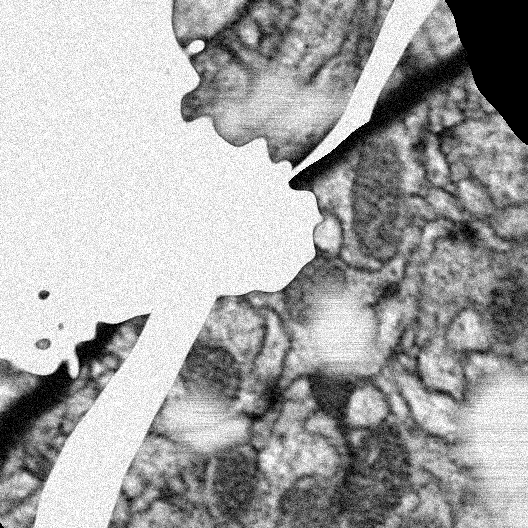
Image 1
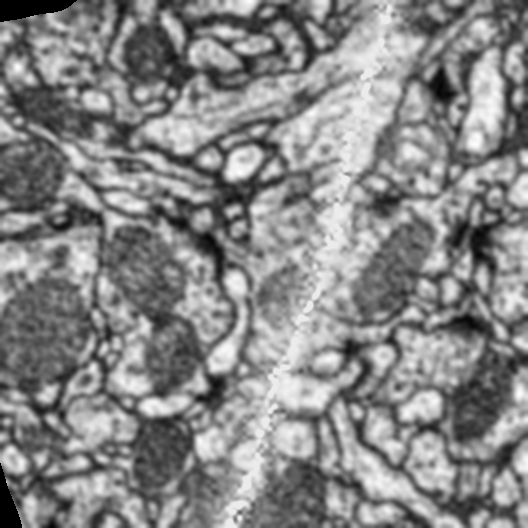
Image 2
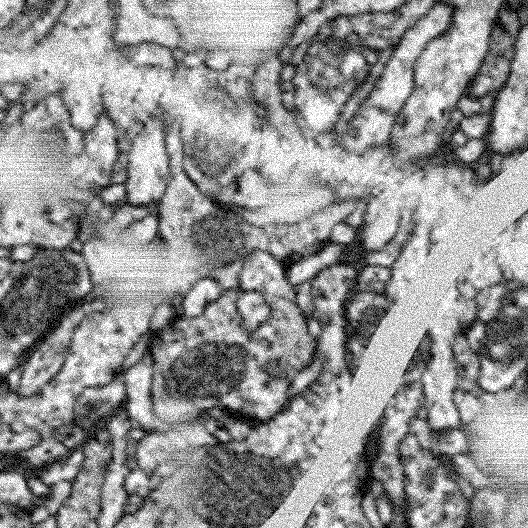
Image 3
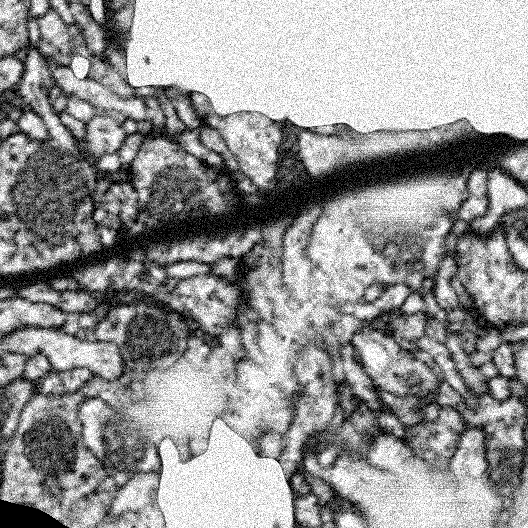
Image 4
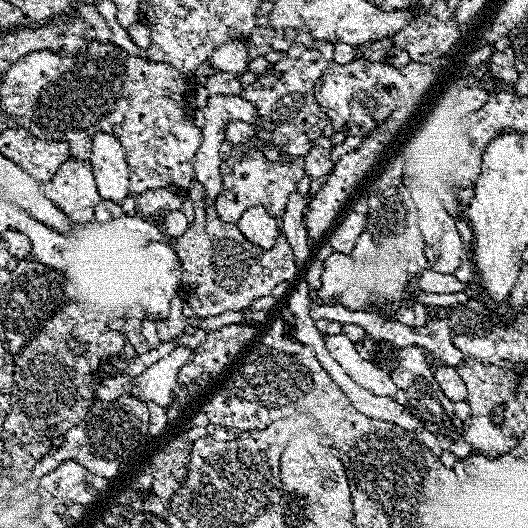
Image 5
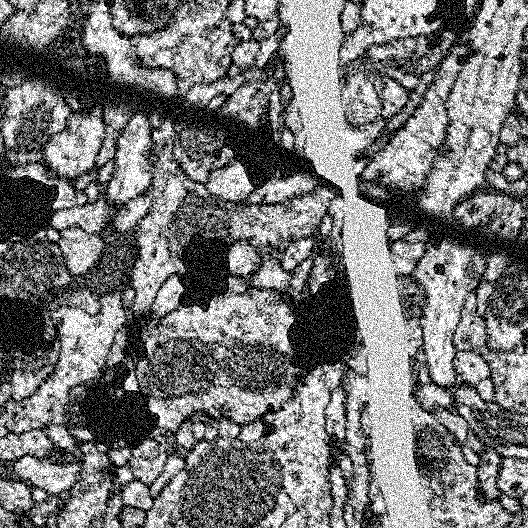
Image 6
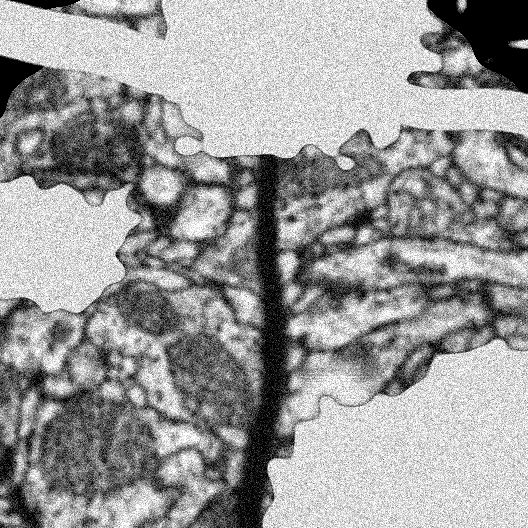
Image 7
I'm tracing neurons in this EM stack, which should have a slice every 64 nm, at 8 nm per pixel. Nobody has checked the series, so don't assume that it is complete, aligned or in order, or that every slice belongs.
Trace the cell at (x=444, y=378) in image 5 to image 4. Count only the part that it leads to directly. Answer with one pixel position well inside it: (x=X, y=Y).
(x=73, y=380)

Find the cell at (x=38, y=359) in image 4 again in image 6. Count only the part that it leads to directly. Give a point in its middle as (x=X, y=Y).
(x=429, y=396)

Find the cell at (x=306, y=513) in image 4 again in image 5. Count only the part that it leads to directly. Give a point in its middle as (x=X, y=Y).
(x=473, y=98)

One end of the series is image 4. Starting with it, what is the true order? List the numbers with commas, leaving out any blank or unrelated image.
4, 3, 6, 1, 2, 7, 5

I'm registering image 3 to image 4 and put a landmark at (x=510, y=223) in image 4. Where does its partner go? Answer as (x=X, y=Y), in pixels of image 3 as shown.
(x=158, y=9)

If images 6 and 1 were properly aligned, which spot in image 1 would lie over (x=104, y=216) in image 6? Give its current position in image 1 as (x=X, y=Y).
(x=378, y=364)

